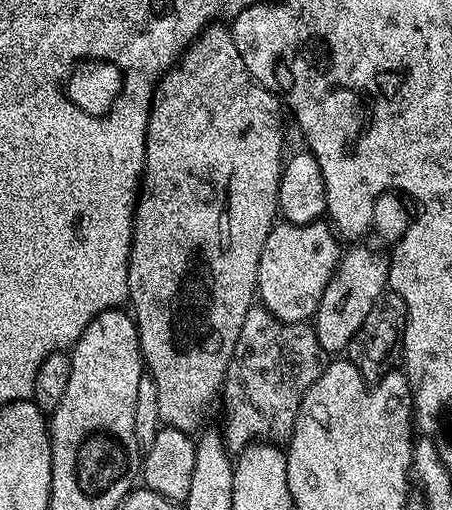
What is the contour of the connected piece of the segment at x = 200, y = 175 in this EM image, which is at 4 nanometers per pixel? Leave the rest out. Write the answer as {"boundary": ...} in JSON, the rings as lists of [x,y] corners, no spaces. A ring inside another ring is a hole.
{"boundary":[[[223,22],[208,24],[199,33],[199,37],[185,49],[182,56],[163,73],[163,77],[155,86],[151,110],[147,114],[143,179],[139,198],[135,201],[135,225],[131,234],[131,253],[127,263],[127,300],[129,305],[131,304],[130,311],[133,313],[135,328],[139,331],[139,350],[143,354],[143,363],[157,386],[159,418],[166,427],[176,428],[188,434],[198,433],[204,427],[203,419],[206,418],[211,403],[214,400],[216,403],[220,395],[227,367],[233,358],[237,338],[241,334],[241,326],[245,322],[245,314],[252,308],[257,296],[255,283],[261,250],[265,246],[265,238],[269,238],[271,229],[277,223],[279,183],[285,163],[283,116],[285,117],[285,112],[281,107],[280,97],[265,90],[265,86],[261,86],[251,77],[245,62],[241,62],[241,54],[233,42],[230,27]]]}

